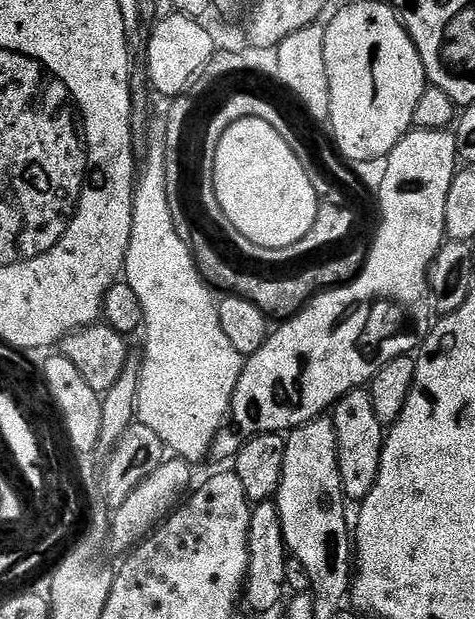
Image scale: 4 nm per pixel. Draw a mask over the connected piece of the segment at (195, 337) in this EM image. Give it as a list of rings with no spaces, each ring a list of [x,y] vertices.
[[[153,121],[146,127],[147,155],[142,155],[137,170],[135,195],[133,196],[133,232],[129,236],[129,248],[125,256],[122,277],[137,292],[143,309],[143,326],[147,335],[143,338],[143,358],[139,367],[137,388],[138,425],[153,428],[161,436],[164,447],[174,457],[198,464],[208,461],[211,445],[228,421],[233,392],[243,371],[244,355],[233,348],[229,336],[221,332],[217,294],[203,280],[195,266],[195,255],[190,245],[177,236],[169,208],[166,191],[166,121]]]

